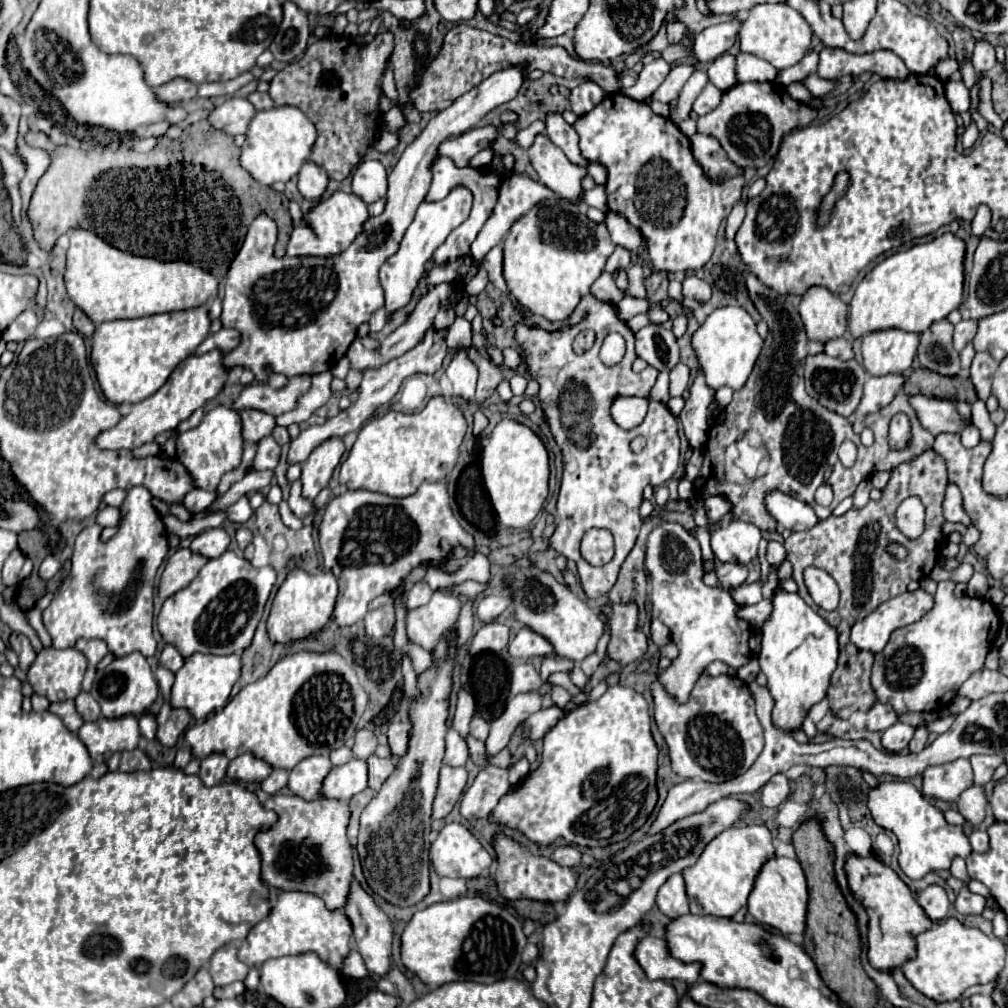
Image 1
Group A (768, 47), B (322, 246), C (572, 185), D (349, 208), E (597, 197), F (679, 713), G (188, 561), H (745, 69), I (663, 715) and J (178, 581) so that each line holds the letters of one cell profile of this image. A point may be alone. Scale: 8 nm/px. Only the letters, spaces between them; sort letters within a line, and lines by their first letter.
A
B D
C
E
F I
G J
H

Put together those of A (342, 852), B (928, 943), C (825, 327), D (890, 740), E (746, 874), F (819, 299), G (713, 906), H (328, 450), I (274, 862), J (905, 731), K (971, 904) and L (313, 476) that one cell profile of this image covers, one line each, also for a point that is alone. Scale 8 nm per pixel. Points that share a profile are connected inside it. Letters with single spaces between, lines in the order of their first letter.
A I
B
C F
D J
E G
H L
K

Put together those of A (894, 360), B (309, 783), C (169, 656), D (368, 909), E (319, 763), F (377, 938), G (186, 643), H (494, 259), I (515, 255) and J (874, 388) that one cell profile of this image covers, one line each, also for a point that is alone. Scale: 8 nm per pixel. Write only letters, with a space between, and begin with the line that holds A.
A
B E
C
D F
G
H
I
J

